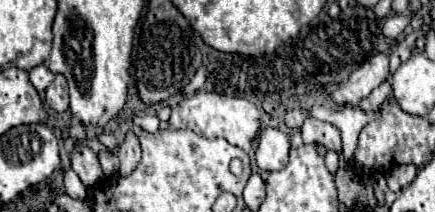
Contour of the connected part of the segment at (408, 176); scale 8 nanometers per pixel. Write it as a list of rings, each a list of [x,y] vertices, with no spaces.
[[[395,166],[395,180],[389,178],[389,184],[391,184],[391,188],[395,192],[399,192],[401,188],[405,188],[405,186],[409,186],[413,182],[415,174],[417,174],[415,166]]]

